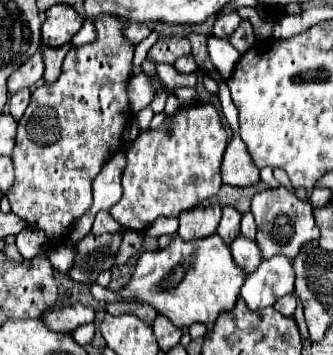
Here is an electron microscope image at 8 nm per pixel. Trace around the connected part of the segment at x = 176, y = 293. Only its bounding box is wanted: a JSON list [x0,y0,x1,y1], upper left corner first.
[91,235,245,327]

